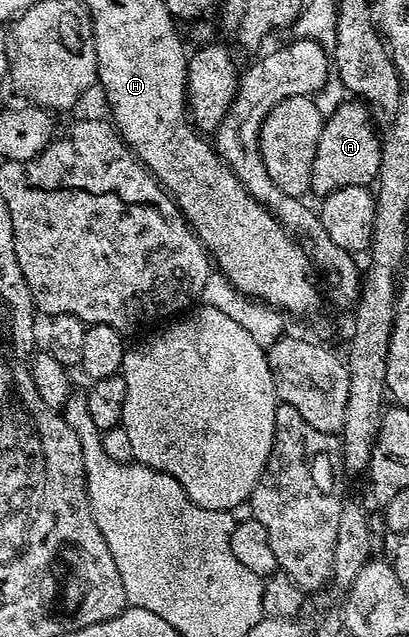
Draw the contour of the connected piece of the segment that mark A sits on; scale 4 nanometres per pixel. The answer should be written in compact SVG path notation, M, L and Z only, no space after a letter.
M354 98L344 99L343 104L324 119L321 138L317 138L317 154L313 154L310 191L316 192L316 197L325 197L345 186L371 186L376 183L381 162L381 140L378 135L375 137L374 126L366 104Z

